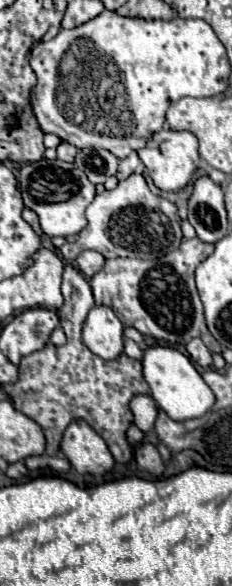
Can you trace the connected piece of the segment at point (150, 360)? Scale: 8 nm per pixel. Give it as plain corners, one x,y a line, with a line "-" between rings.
149,347
143,355
143,375
151,387
151,397
155,403
175,421
187,421
203,417
215,403
215,395
203,377
197,373
195,365
173,347

